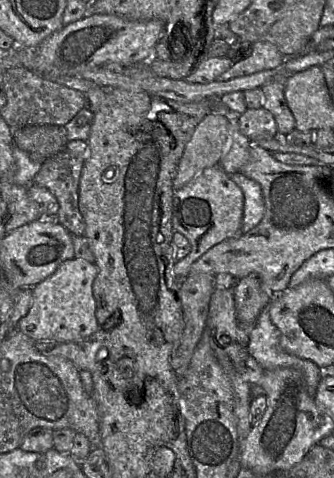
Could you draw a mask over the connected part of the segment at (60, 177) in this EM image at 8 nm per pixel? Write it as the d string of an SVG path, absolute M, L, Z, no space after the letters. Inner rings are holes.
M73 140L68 142L59 153L42 162L40 170L33 179L34 184L47 188L55 196L59 204L55 220L73 236L85 234L85 222L79 210L78 196L79 180L87 151L88 144L86 141Z

